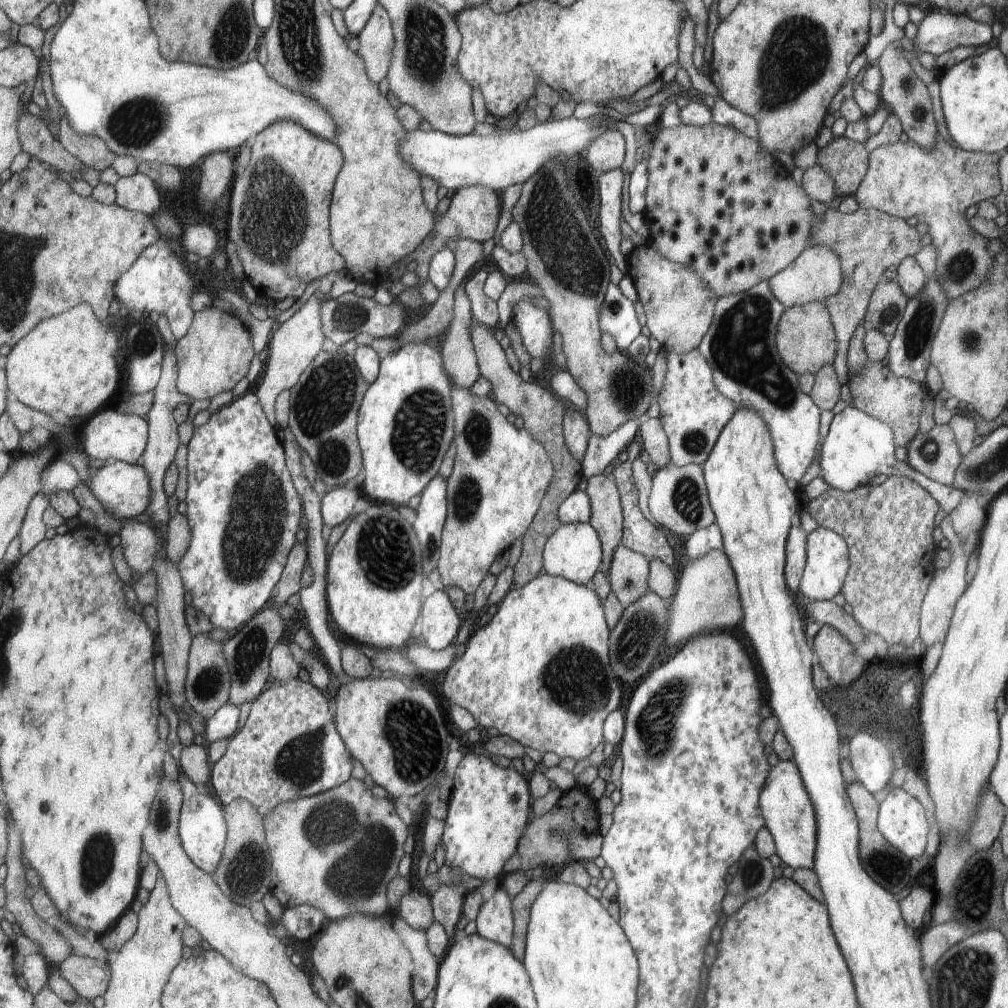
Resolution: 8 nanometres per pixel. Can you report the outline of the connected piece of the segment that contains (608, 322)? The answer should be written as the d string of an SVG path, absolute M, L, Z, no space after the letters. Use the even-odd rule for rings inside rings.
M609 282L599 314L601 334L609 334L615 340L616 350L623 354L627 346L640 336L642 327L637 322L633 304L612 282Z

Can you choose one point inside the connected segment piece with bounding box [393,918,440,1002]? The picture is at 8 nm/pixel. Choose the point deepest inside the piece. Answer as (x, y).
(424, 965)

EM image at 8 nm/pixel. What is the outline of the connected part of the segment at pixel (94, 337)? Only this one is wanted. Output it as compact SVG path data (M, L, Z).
M89 304L75 306L64 314L46 319L17 342L7 354L9 394L40 412L61 412L71 419L80 417L87 420L105 408L105 404L117 394L119 386L123 386L123 368L119 368L119 356L115 356L123 346L118 333L115 327L107 326L105 321L101 322Z

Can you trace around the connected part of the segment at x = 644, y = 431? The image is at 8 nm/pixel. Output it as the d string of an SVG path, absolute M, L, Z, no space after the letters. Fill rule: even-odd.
M657 417L645 420L638 427L637 439L642 450L649 455L655 469L661 469L670 463L668 441Z

